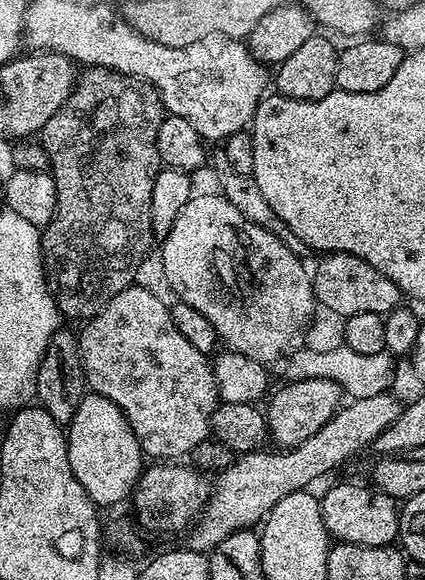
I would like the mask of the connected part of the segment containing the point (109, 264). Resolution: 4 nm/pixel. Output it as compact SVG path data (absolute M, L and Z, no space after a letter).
M90 66L77 77L76 86L70 92L66 104L62 104L60 111L54 116L50 116L50 120L46 120L46 124L39 132L38 141L44 147L48 157L51 176L56 181L56 215L50 220L48 226L43 227L40 235L40 249L44 259L44 273L48 279L48 290L65 319L90 319L114 295L133 285L135 278L132 277L135 276L136 269L139 268L140 261L144 258L144 253L151 248L152 241L154 241L152 232L152 197L154 196L156 173L162 169L156 141L158 140L158 128L165 116L164 101L160 98L160 92L148 82L143 82L140 78L132 78L128 74L119 74L117 70L107 70L104 66Z

